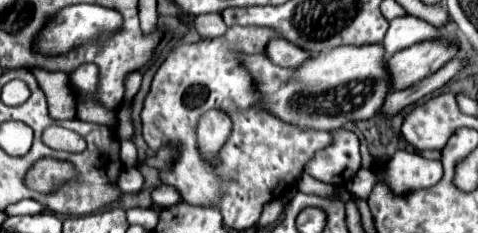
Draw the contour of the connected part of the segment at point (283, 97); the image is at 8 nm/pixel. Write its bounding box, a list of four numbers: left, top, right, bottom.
[244,44,392,130]

